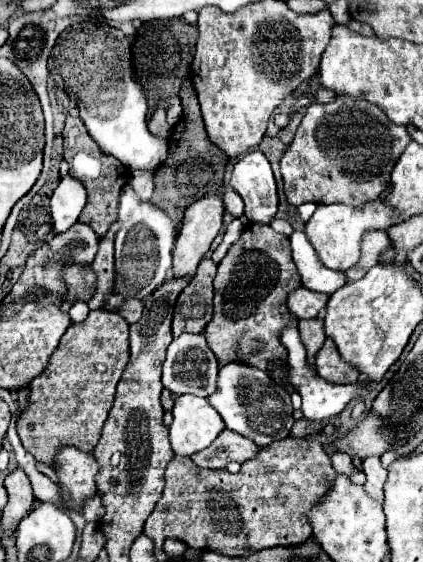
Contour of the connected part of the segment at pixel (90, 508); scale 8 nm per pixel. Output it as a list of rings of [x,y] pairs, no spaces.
[[[95,494],[93,500],[87,500],[85,502],[85,508],[83,508],[83,518],[85,520],[99,520],[103,516],[103,504],[99,500],[99,494]]]

